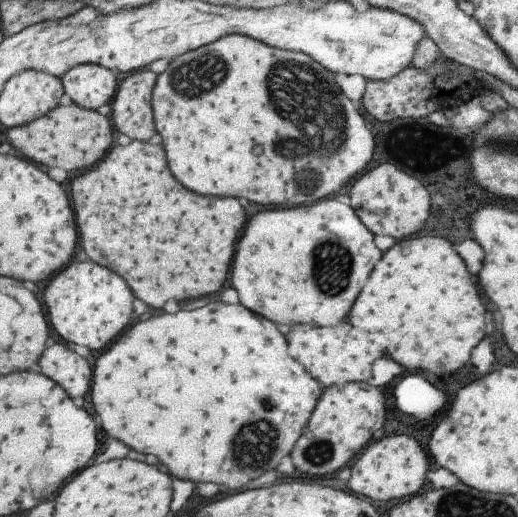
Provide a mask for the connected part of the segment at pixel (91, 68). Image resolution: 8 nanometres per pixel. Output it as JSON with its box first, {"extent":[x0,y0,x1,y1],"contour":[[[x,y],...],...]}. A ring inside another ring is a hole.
{"extent":[61,64,119,110],"contour":[[[96,64],[79,65],[61,80],[65,83],[67,101],[96,110],[110,102],[119,89],[118,81],[109,67]]]}

